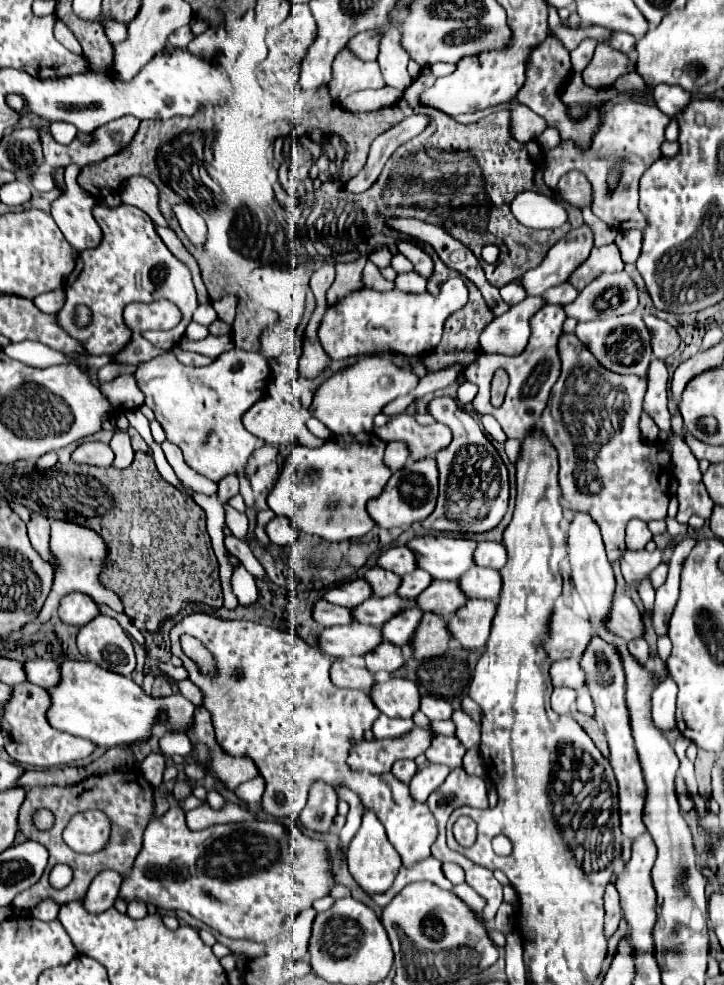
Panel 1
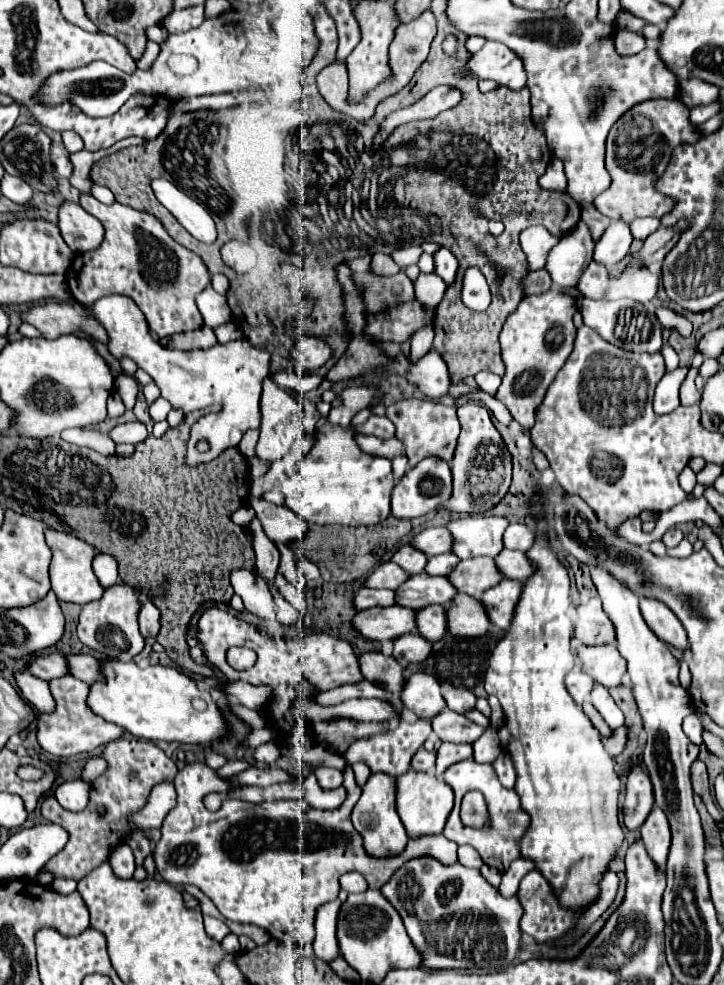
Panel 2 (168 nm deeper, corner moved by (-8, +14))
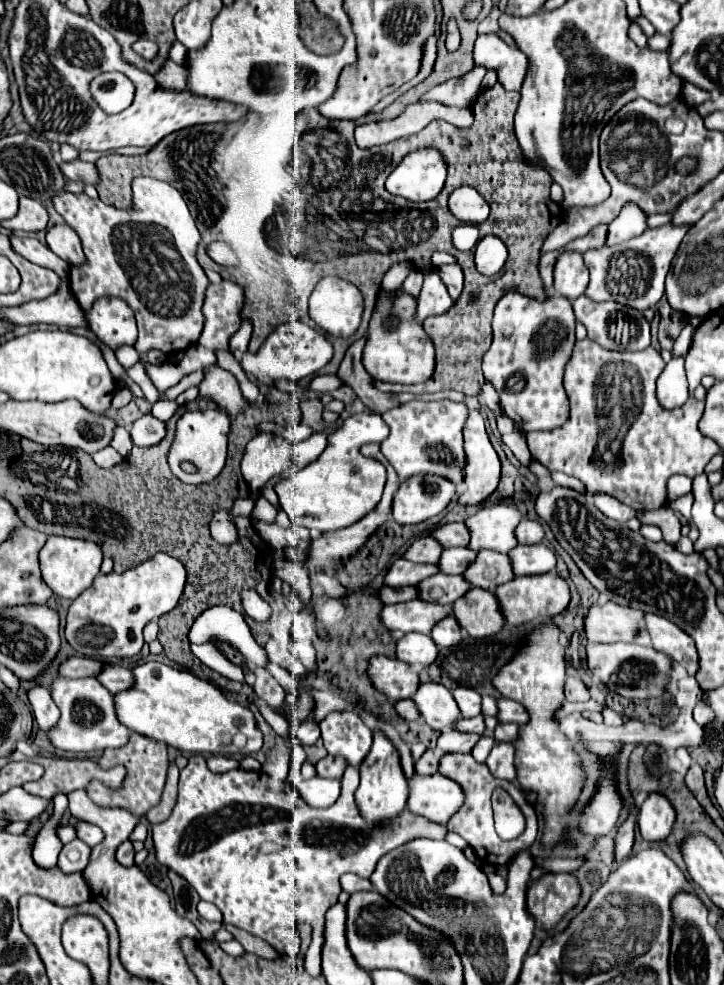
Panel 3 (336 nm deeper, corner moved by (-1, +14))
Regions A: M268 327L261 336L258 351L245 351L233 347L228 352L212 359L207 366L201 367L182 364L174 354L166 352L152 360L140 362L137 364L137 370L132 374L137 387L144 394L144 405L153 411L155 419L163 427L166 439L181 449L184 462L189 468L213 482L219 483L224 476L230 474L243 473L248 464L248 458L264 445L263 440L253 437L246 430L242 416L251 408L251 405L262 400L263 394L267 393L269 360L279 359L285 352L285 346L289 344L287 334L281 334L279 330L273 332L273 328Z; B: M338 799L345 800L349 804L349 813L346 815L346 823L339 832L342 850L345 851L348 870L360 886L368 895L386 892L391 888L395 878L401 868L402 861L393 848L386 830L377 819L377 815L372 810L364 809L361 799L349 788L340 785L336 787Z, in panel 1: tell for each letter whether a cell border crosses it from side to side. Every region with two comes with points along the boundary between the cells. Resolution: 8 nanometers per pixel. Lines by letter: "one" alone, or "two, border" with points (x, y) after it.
A: one
B: two, border (364, 809), (361, 812), (358, 829), (344, 850)

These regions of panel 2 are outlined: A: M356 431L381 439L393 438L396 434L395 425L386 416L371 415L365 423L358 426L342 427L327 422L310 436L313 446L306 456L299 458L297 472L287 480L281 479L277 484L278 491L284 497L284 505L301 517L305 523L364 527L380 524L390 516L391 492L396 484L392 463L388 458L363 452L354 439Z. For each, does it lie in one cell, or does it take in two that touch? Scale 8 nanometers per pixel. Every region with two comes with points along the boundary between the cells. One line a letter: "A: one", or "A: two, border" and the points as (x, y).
A: one

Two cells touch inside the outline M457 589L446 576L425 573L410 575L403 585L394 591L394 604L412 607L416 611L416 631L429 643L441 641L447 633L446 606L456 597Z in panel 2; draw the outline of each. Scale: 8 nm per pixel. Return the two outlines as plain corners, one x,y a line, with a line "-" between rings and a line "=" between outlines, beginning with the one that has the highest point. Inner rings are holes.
425,573
410,575
403,585
394,591
394,604
412,607
413,610
425,606
440,605
446,607
456,597
457,589
446,576
=
425,606
416,610
416,631
429,643
441,641
447,633
446,607

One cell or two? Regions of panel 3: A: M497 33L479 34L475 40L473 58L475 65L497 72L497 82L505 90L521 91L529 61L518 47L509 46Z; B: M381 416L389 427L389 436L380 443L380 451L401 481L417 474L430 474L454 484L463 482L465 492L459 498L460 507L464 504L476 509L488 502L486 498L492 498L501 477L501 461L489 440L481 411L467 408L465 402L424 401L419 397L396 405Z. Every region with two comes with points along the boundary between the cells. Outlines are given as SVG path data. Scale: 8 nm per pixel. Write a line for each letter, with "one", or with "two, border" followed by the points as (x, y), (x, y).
A: one
B: two, border (469, 409), (462, 431), (463, 450), (466, 461), (463, 481)

